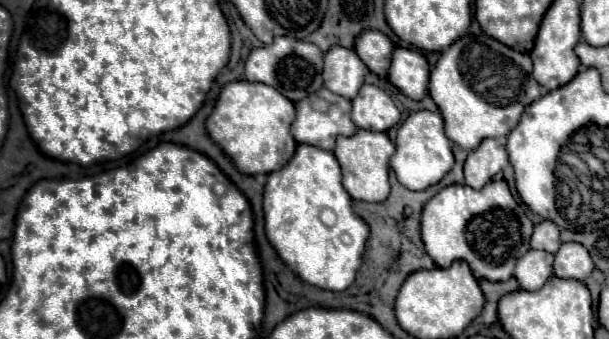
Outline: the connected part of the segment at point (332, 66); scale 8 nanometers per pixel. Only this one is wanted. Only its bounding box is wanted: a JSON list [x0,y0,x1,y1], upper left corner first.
[323,45,367,99]

